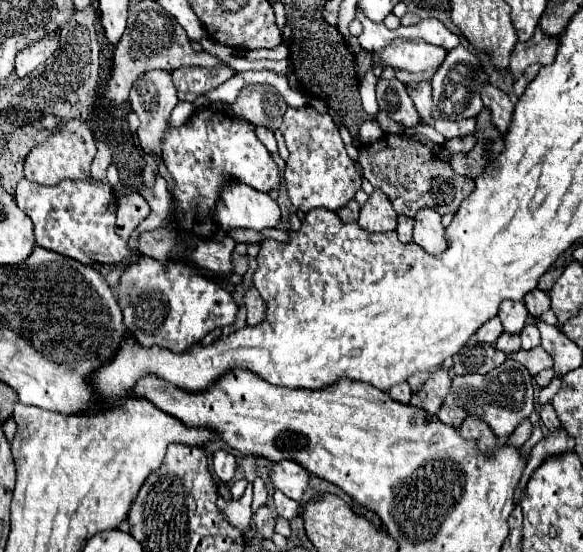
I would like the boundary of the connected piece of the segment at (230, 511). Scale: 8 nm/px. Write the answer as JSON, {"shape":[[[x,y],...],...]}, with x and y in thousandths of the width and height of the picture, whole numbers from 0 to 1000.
{"shape":[[[427,875],[417,900],[407,908],[386,908],[383,900],[372,904],[376,926],[386,933],[386,940],[410,958],[417,969],[431,958],[431,908],[434,908],[434,879]]]}

